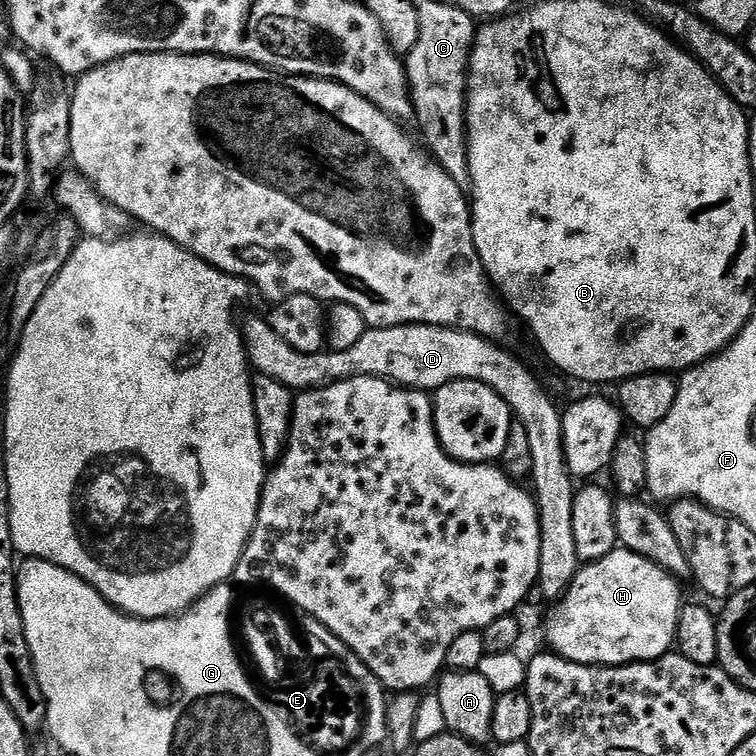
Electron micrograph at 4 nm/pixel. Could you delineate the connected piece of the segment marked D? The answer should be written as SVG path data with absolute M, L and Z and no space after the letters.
M263 315L252 316L243 321L244 348L248 352L249 365L259 375L274 378L274 382L282 382L282 386L293 390L305 388L321 388L339 380L347 380L350 376L381 376L399 384L401 388L419 388L435 390L455 380L473 380L490 386L508 403L513 417L526 426L526 434L530 442L530 458L532 459L532 475L530 488L536 497L536 505L540 511L540 529L542 530L542 554L538 562L540 575L538 587L545 601L555 602L563 596L570 582L576 577L577 570L582 566L578 545L574 543L574 498L578 491L574 478L568 472L564 457L564 435L562 434L562 412L554 401L548 397L540 380L519 360L511 356L499 343L485 337L476 336L473 332L461 332L455 328L433 328L431 324L403 324L397 328L369 327L345 352L325 350L318 354L302 354L302 350L294 350L280 337Z

